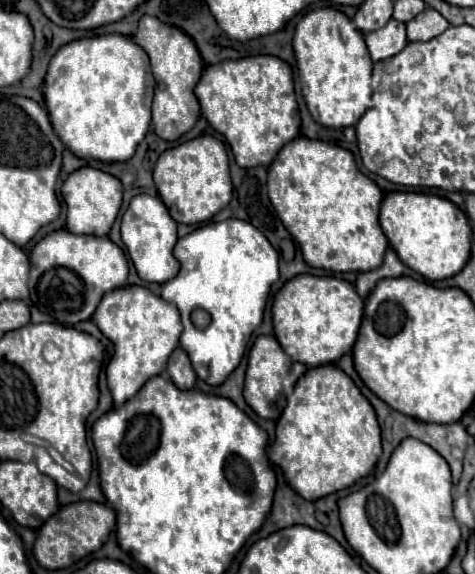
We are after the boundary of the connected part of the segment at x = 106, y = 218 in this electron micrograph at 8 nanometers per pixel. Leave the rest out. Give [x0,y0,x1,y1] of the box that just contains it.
[61,166,121,238]

